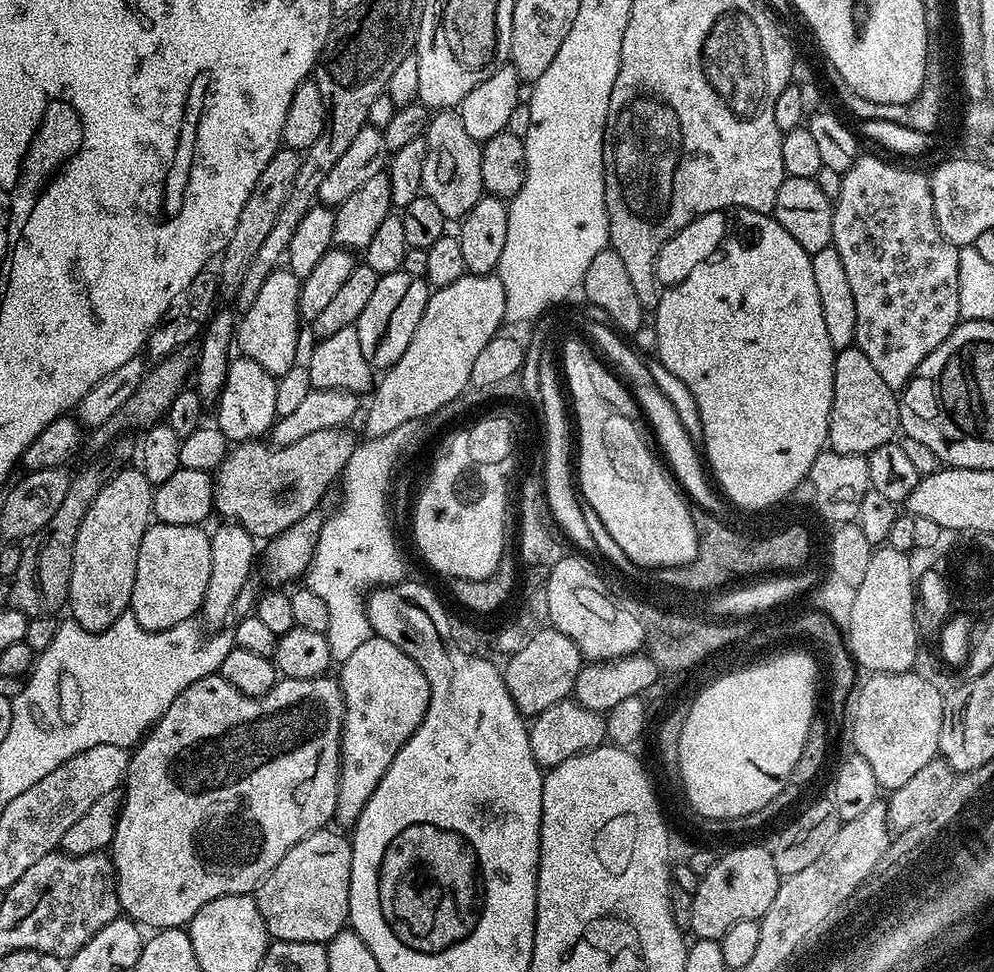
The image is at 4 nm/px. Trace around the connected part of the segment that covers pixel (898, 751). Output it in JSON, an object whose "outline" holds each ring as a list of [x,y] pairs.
{"outline":[[[919,671],[911,672],[877,672],[867,677],[868,681],[861,683],[855,689],[854,695],[850,700],[850,720],[852,716],[852,744],[855,755],[866,758],[866,762],[870,764],[870,770],[874,772],[874,778],[880,783],[881,789],[891,790],[898,786],[903,786],[909,778],[911,778],[917,770],[922,770],[922,766],[926,766],[926,762],[937,759],[940,751],[940,735],[942,734],[942,718],[944,717],[945,693],[940,693],[940,688],[936,684],[931,684],[924,676],[919,676]]]}

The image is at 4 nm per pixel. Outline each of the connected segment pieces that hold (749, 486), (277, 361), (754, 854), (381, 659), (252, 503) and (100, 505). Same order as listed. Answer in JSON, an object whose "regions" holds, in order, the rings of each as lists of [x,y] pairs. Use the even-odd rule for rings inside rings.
{"regions":[[[[738,208],[731,213],[730,223],[727,225],[727,236],[721,242],[716,252],[710,254],[705,261],[702,261],[690,271],[684,281],[678,282],[672,287],[665,287],[660,293],[660,301],[658,306],[654,309],[654,327],[658,334],[658,346],[656,347],[655,355],[660,360],[662,366],[670,373],[677,375],[692,391],[694,398],[699,401],[701,405],[706,406],[712,400],[712,416],[709,414],[702,415],[701,426],[702,434],[704,435],[704,441],[702,443],[702,452],[706,457],[707,467],[710,468],[713,464],[716,464],[716,470],[712,474],[715,483],[720,483],[719,491],[723,493],[729,501],[740,500],[740,506],[755,506],[756,504],[768,504],[768,500],[777,500],[780,498],[782,501],[787,501],[792,491],[795,490],[799,484],[803,485],[808,479],[808,471],[810,466],[814,466],[814,458],[818,458],[820,452],[825,451],[828,443],[828,423],[830,422],[830,406],[832,405],[832,399],[834,398],[834,362],[836,361],[837,349],[832,347],[830,337],[826,334],[826,321],[822,319],[822,301],[818,298],[818,285],[814,283],[814,266],[812,265],[812,258],[809,252],[802,250],[802,246],[798,246],[798,242],[794,242],[794,238],[790,238],[790,234],[786,234],[786,230],[782,230],[782,226],[777,222],[775,216],[767,212],[755,212],[749,208]],[[712,376],[712,388],[707,384],[707,380]]],[[[286,266],[272,272],[266,282],[262,282],[262,290],[258,290],[258,298],[239,317],[235,328],[235,347],[245,360],[258,362],[262,370],[279,378],[286,370],[297,367],[296,355],[300,352],[300,327],[302,321],[298,310],[298,294],[301,277],[295,276]]],[[[748,844],[745,848],[732,848],[728,853],[717,855],[714,866],[700,877],[698,890],[692,893],[692,922],[690,932],[702,940],[719,940],[734,922],[761,920],[778,894],[782,877],[774,866],[774,858],[767,847]]],[[[375,634],[362,642],[362,646],[358,646],[350,658],[343,660],[339,668],[338,679],[344,699],[344,725],[340,731],[340,777],[334,820],[341,824],[337,824],[341,829],[348,830],[362,814],[370,794],[374,794],[378,782],[382,782],[386,770],[390,770],[398,750],[402,750],[404,743],[424,720],[430,702],[430,686],[426,674],[414,660],[402,654],[394,642],[386,642],[386,638]]],[[[347,427],[318,430],[281,448],[260,440],[245,440],[229,447],[224,461],[216,468],[212,481],[215,511],[221,512],[225,521],[241,524],[253,538],[271,538],[285,532],[287,528],[306,518],[306,514],[317,511],[320,508],[320,499],[327,494],[328,487],[335,480],[337,483],[341,477],[346,462],[350,462],[350,454],[354,454],[358,443],[357,437],[352,437],[348,431]]],[[[125,466],[118,475],[110,478],[102,490],[98,490],[98,498],[90,502],[90,510],[82,518],[82,526],[78,526],[78,538],[74,538],[74,558],[70,570],[70,586],[66,605],[71,619],[78,626],[91,632],[101,632],[110,627],[123,612],[129,611],[134,590],[134,574],[138,570],[138,546],[142,546],[142,534],[146,534],[148,525],[153,519],[152,494],[154,486],[144,477],[144,473],[136,466]]]]}

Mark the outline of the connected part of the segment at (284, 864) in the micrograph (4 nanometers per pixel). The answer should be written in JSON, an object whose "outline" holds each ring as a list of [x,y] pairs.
{"outline":[[[328,826],[322,827],[290,846],[290,850],[286,850],[286,858],[282,858],[282,862],[278,862],[278,866],[274,866],[274,870],[270,870],[270,874],[266,874],[263,882],[256,887],[254,899],[262,914],[262,922],[266,922],[266,930],[273,941],[327,945],[328,941],[345,931],[349,923],[352,841],[343,831],[331,832],[330,829]]]}

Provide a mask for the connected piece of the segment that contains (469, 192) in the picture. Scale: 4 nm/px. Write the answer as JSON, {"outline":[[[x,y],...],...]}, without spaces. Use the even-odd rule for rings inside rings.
{"outline":[[[440,110],[429,119],[423,133],[426,142],[426,162],[422,162],[421,193],[442,210],[445,221],[459,222],[485,195],[482,182],[481,145],[462,126],[459,111]]]}

